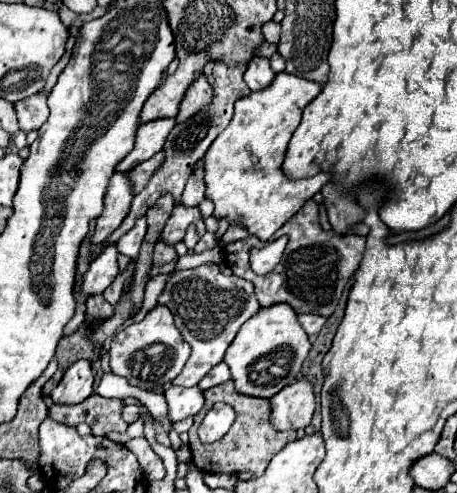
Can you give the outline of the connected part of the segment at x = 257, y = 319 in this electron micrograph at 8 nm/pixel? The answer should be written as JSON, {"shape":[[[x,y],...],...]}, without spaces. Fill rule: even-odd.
{"shape":[[[272,304],[268,308],[260,308],[254,318],[242,324],[238,336],[234,338],[234,344],[230,344],[224,356],[224,362],[230,366],[232,380],[238,392],[248,396],[272,398],[276,392],[296,380],[308,352],[310,340],[298,324],[298,314],[288,304]],[[278,350],[284,350],[286,358],[268,358]]]}

